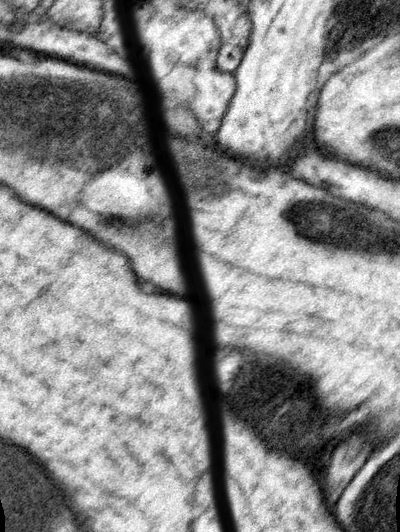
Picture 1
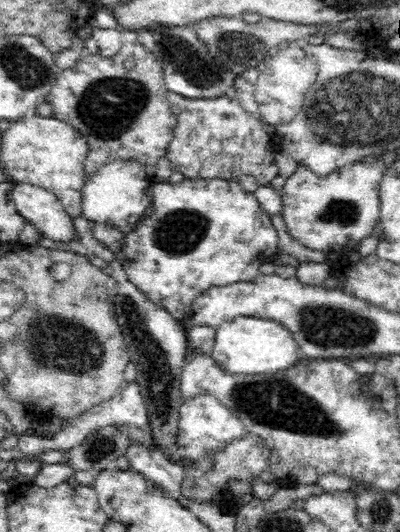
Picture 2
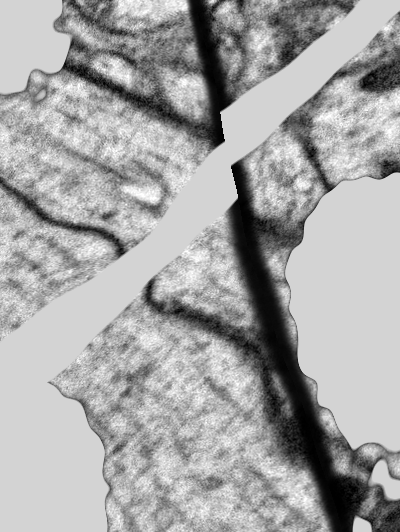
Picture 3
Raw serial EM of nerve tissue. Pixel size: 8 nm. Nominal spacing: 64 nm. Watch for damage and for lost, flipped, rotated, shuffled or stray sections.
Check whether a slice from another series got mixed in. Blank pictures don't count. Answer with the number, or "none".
2

